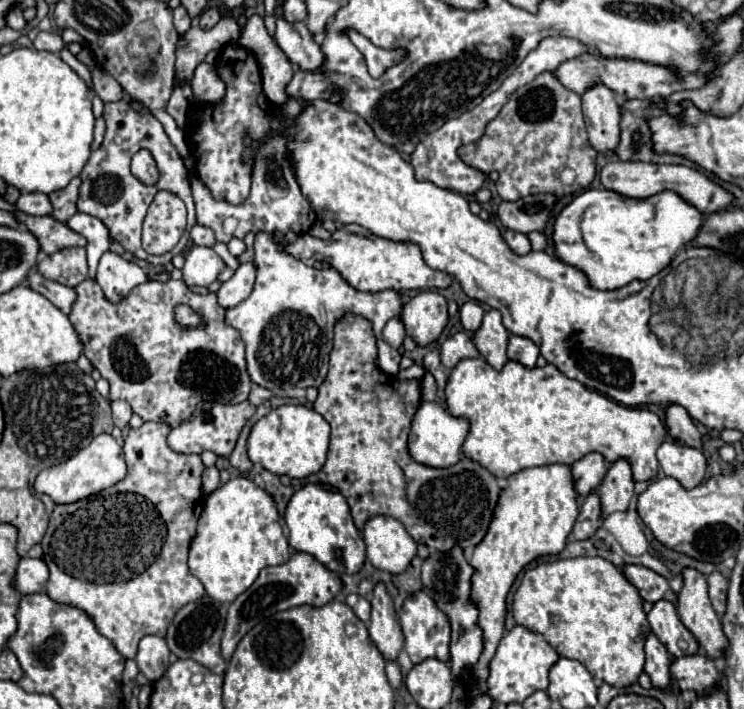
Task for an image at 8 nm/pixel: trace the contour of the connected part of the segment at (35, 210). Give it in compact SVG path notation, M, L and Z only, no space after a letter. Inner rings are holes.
M21 193L15 203L15 209L27 215L51 215L53 211L49 197L43 193Z

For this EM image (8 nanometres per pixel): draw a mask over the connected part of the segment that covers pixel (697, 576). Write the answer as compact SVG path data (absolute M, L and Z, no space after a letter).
M685 567L681 571L683 587L677 593L677 615L683 625L695 635L709 657L723 655L727 639L721 631L719 615L707 597L707 579L701 571Z

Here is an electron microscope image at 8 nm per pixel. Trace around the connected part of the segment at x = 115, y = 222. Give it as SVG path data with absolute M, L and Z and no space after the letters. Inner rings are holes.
M125 99L115 101L115 103L105 103L103 119L107 123L105 139L103 139L101 147L91 153L85 169L81 171L83 185L79 191L77 209L101 219L107 225L111 239L121 243L125 247L125 251L133 253L139 259L145 259L147 263L167 265L177 253L181 253L185 249L185 245L189 241L189 231L195 225L195 205L193 205L187 169L183 165L183 159L179 157L179 153L171 145L161 123L151 113L135 113ZM139 149L149 149L157 161L159 181L155 185L147 187L147 185L139 183L137 177L133 177L133 173L129 171L129 161ZM159 189L173 189L173 193L185 201L185 205L187 205L187 231L181 237L181 241L175 245L175 249L171 249L169 253L149 255L141 247L141 225L143 225L147 207L151 205L151 201Z

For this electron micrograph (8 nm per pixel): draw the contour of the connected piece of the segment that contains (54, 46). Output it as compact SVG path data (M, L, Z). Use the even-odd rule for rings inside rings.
M41 31L41 33L35 37L33 45L35 45L35 49L41 49L41 51L51 51L51 53L59 53L59 51L65 47L65 43L63 43L61 35L55 35L55 33L45 33L45 31Z

